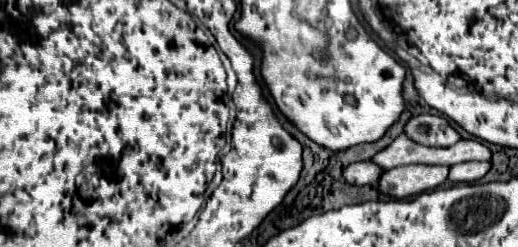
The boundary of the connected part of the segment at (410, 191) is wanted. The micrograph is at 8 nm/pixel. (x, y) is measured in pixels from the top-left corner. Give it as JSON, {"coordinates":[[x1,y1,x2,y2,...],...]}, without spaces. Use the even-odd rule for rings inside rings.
{"coordinates":[[401,166,391,168,381,176,379,188,383,194,391,194,395,198,409,198,441,186,447,182,447,176,447,166]]}

